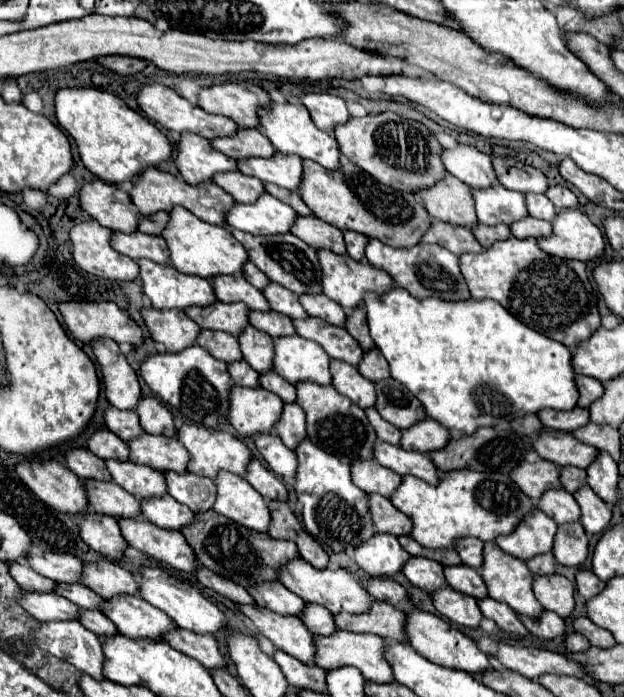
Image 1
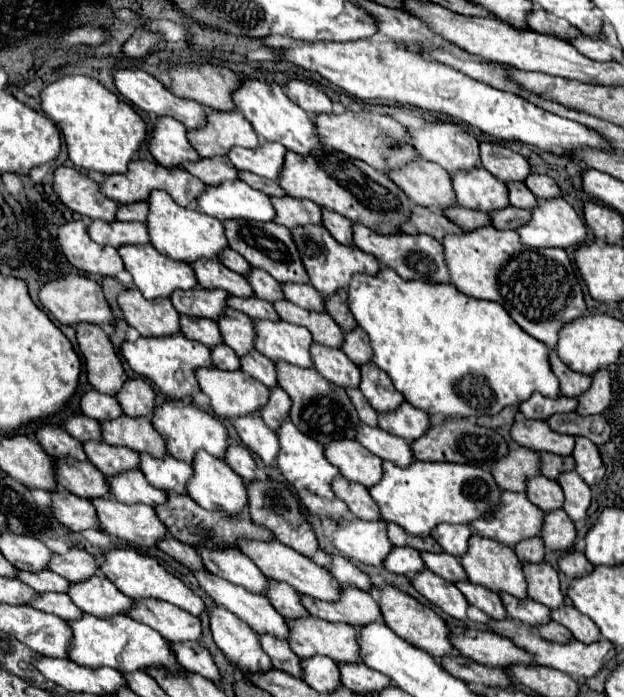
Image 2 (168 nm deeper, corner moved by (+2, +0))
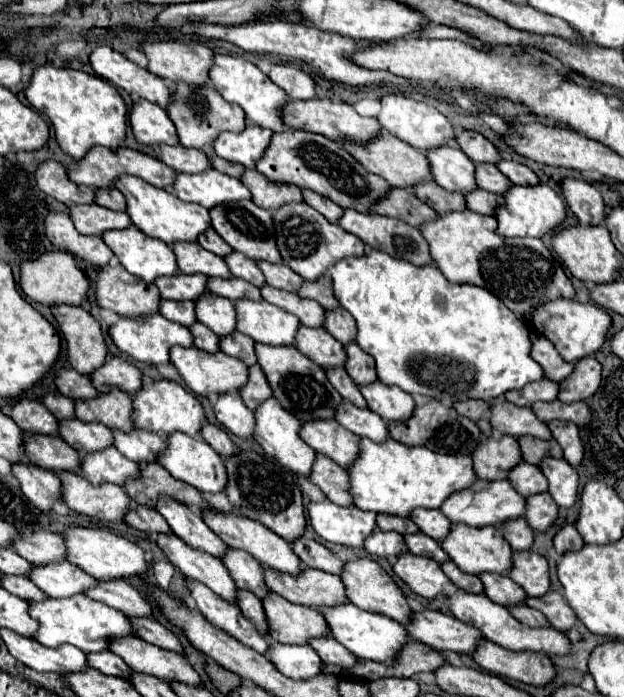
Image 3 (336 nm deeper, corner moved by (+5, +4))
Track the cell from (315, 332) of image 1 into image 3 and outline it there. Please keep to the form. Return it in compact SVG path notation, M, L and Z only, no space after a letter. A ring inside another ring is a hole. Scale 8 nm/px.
M264 286L260 292L266 302L270 302L286 312L296 314L304 326L308 326L308 328L322 328L324 326L326 310L320 304L306 300L306 298L300 298L298 294L276 290L272 286Z

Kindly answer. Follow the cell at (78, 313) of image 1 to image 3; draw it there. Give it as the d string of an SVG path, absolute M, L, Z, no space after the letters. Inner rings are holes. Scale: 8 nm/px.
M46 252L38 260L30 260L22 264L22 274L20 274L20 286L24 294L44 306L88 306L88 290L90 282L86 274L78 268L76 260L68 252Z

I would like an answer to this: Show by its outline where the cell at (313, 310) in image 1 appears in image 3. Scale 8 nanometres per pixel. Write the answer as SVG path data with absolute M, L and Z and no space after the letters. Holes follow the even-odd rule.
M258 262L260 270L266 276L266 282L272 284L272 288L286 290L286 292L298 292L304 280L292 272L286 264L268 264L268 262Z

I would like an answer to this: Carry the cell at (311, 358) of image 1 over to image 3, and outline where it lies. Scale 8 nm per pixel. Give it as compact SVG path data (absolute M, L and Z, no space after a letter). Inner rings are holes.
M238 300L234 306L236 306L236 320L238 320L236 330L250 336L254 342L270 344L270 346L296 344L296 330L300 326L300 320L290 312L282 312L282 308L274 308L268 302L250 302L250 300Z

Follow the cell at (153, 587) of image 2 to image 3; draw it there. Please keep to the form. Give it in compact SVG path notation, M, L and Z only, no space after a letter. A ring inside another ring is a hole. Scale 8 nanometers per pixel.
M68 528L64 532L64 540L68 544L66 560L80 566L86 574L98 580L118 580L118 578L146 578L148 562L144 558L144 550L134 542L116 536L112 532L104 532L100 528Z

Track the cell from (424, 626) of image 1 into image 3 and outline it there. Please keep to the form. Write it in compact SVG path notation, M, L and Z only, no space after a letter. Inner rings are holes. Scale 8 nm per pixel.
M366 558L366 560L354 560L354 562L346 562L344 568L344 586L348 592L348 598L352 604L356 604L362 610L368 612L376 612L382 616L388 616L404 626L408 626L408 622L412 622L412 614L414 610L408 606L408 600L404 596L404 592L400 590L400 586L386 574L386 570L382 570L374 560Z

